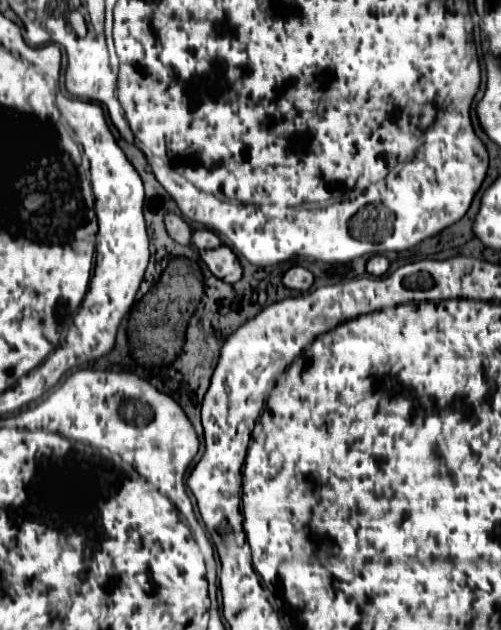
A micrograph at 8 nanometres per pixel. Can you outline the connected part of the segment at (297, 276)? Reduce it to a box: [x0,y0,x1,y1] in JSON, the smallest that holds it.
[282,267,314,291]

